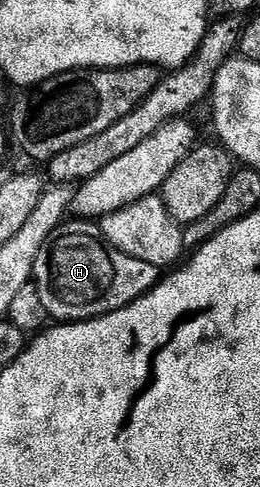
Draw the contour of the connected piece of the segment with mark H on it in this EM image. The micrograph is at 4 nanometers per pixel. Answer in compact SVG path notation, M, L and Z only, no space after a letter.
M66 220L39 248L32 285L43 300L43 308L50 319L61 324L87 322L104 314L130 306L155 288L163 277L162 267L135 260L127 252L119 252L101 234L101 227L93 220Z

